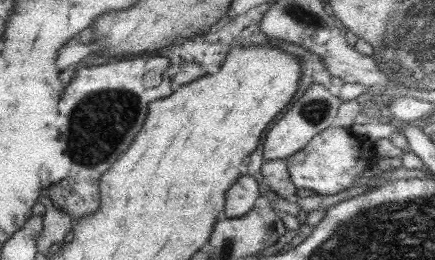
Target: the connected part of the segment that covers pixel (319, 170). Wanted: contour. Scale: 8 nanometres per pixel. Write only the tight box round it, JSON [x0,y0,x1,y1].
[285,125,369,195]

